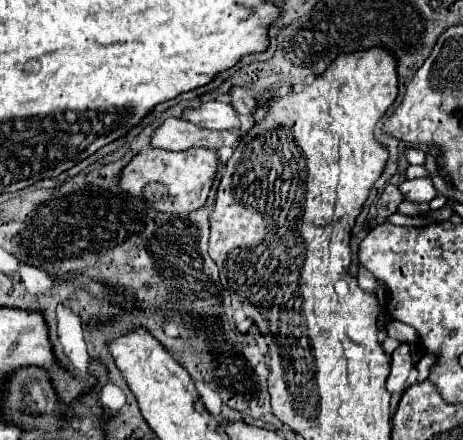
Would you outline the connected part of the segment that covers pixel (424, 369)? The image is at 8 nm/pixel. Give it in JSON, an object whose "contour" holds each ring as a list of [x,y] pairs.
{"contour":[[[426,353],[420,363],[418,363],[418,381],[424,381],[428,375],[430,375],[430,369],[434,365],[434,361],[438,361],[438,355],[432,355],[432,353]]]}

